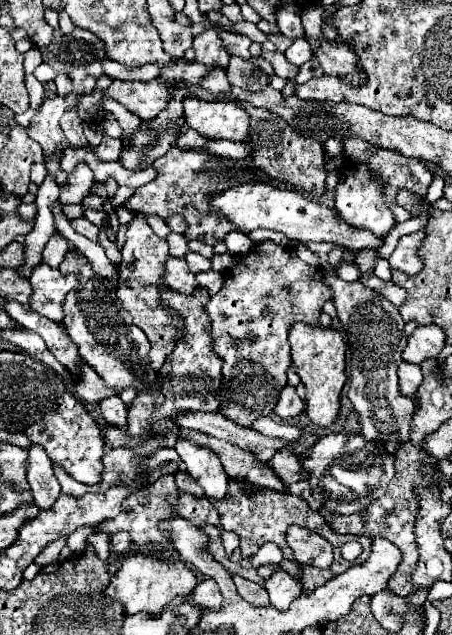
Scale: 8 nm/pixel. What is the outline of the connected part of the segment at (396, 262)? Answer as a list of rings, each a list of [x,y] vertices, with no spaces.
[[[424,229],[400,237],[398,247],[394,249],[392,257],[388,259],[388,261],[390,261],[390,267],[400,269],[400,271],[404,271],[404,273],[408,273],[408,275],[416,275],[416,273],[424,267],[420,255],[418,255],[418,247],[422,245],[424,237],[426,237]]]

